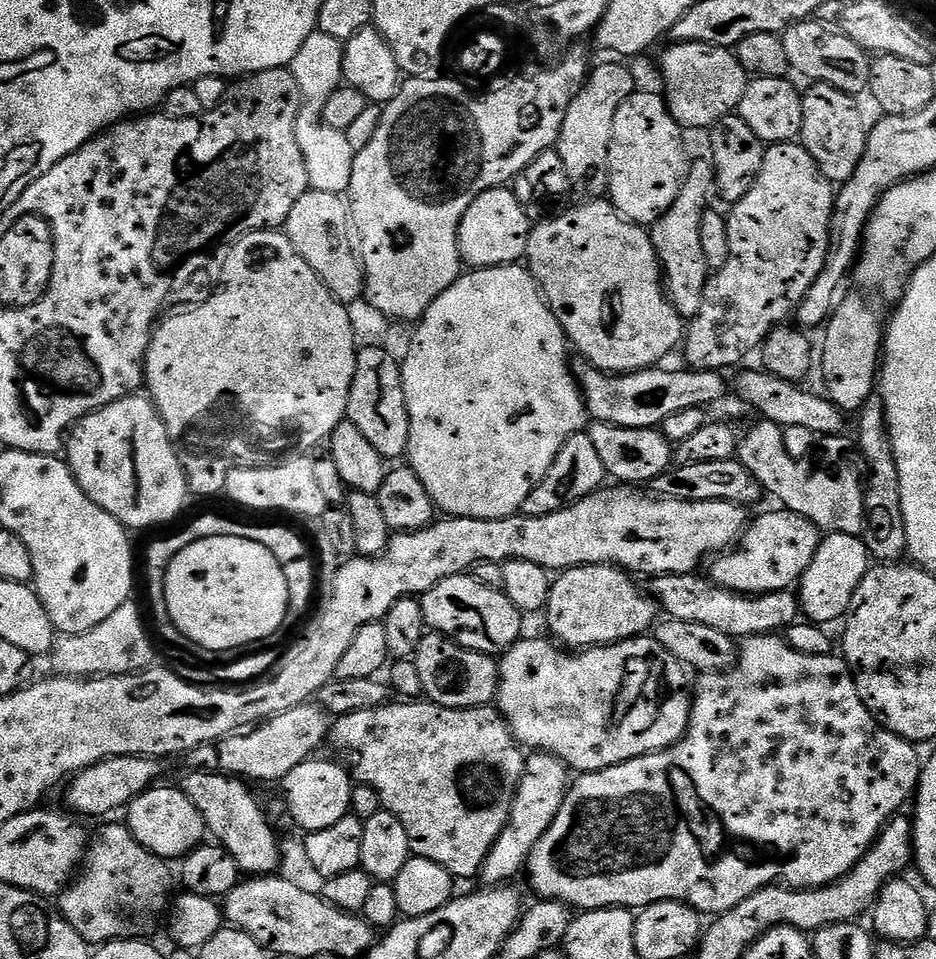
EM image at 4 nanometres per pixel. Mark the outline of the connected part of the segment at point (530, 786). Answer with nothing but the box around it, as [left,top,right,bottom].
[478,751,570,886]

